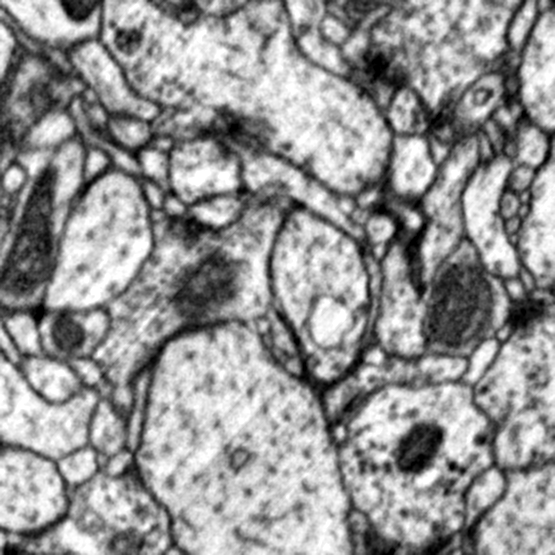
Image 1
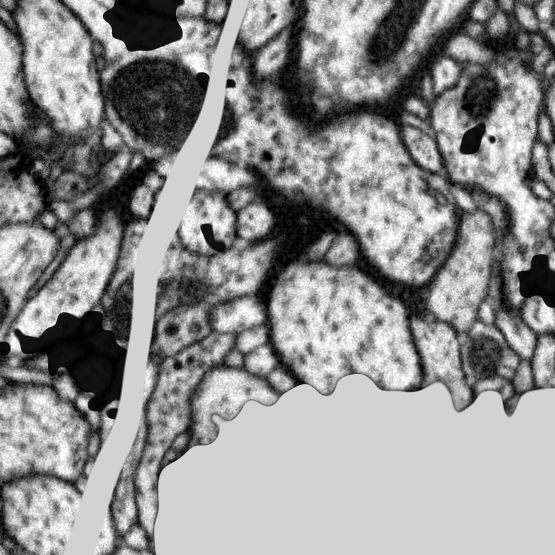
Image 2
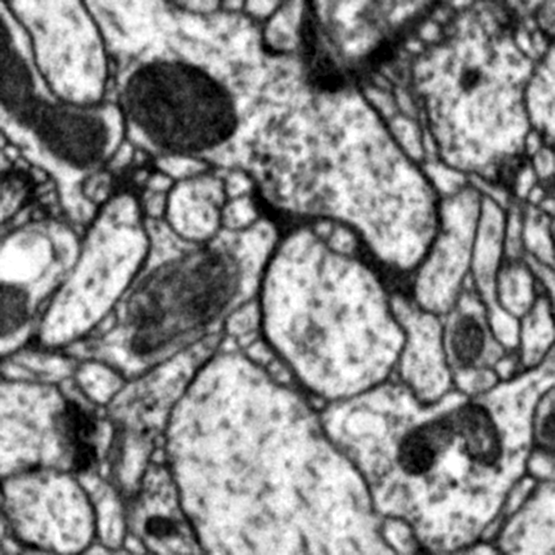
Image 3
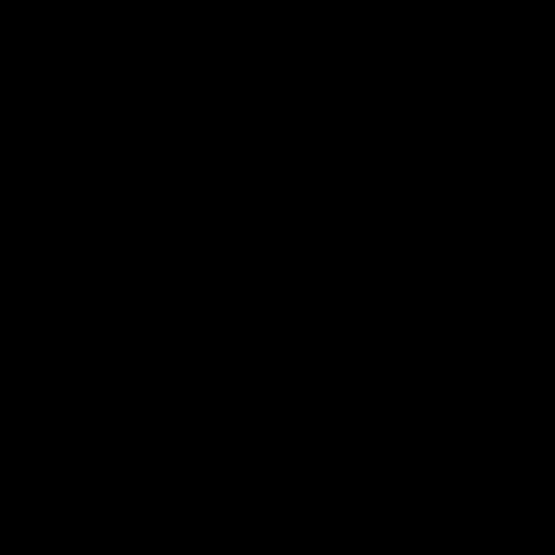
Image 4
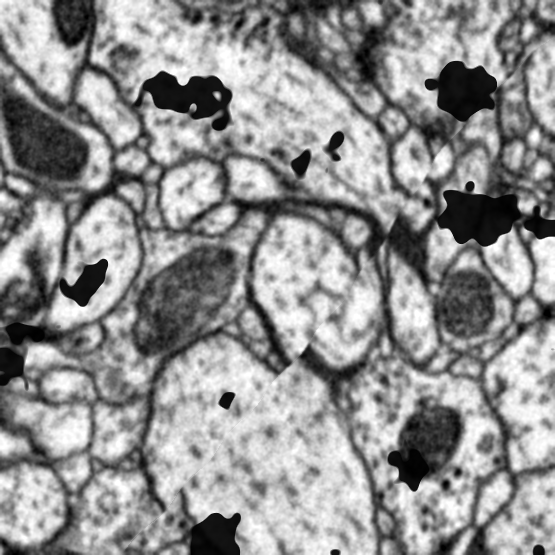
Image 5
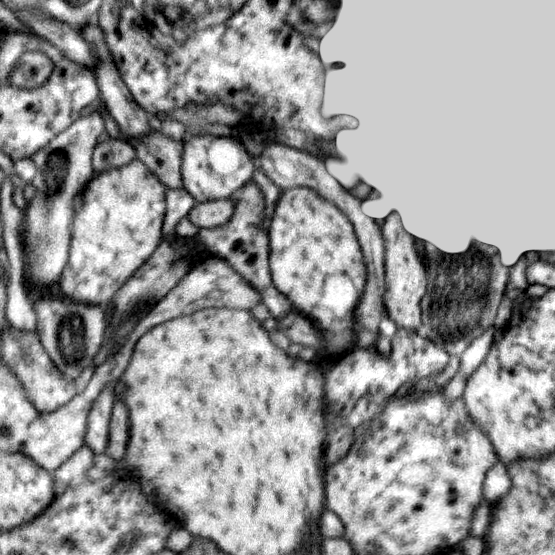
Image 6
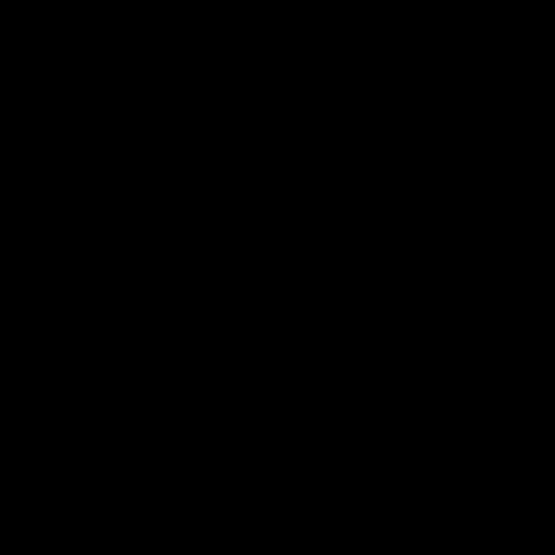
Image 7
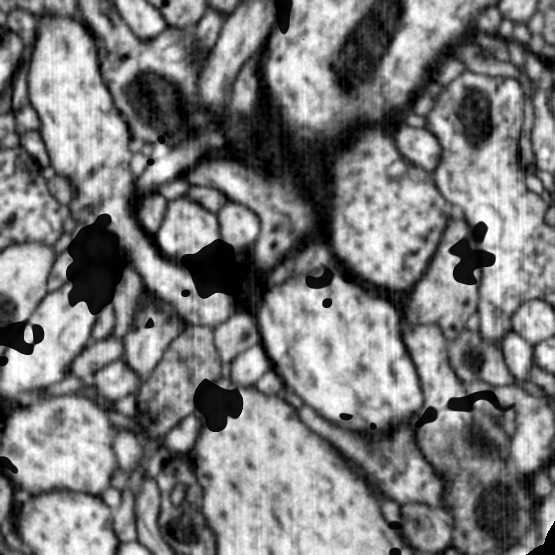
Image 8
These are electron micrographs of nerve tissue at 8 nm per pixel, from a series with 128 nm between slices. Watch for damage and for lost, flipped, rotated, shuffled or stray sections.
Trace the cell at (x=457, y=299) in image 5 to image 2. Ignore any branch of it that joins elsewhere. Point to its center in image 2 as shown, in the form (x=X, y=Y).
(x=486, y=355)

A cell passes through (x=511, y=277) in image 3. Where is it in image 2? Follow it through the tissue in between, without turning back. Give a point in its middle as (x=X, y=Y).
(x=540, y=312)

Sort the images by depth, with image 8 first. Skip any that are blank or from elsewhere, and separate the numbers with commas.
8, 2, 3, 5, 1, 6

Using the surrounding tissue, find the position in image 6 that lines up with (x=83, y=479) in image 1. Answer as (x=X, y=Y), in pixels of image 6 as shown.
(x=80, y=482)

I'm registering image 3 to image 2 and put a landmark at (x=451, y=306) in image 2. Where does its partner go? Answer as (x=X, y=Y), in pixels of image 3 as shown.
(x=438, y=301)

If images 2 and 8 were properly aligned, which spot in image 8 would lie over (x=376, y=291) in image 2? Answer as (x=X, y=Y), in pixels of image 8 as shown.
(x=363, y=287)

